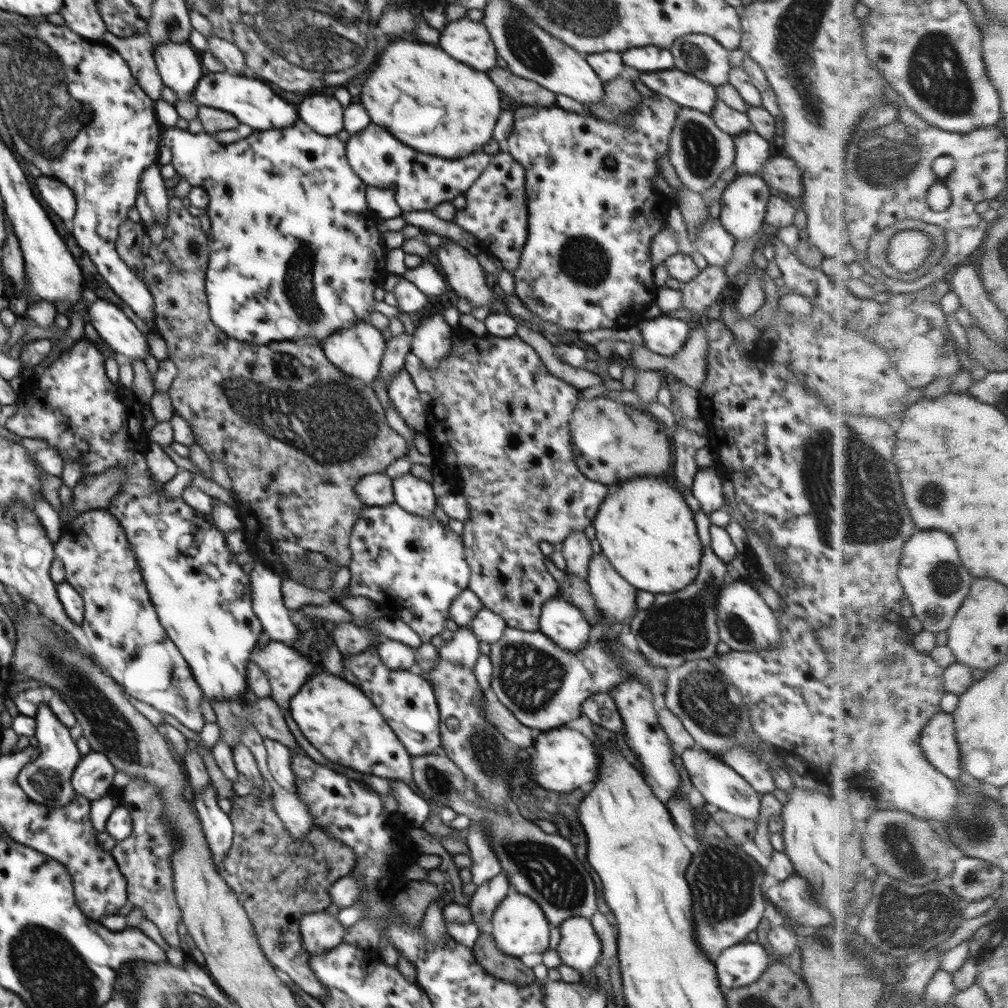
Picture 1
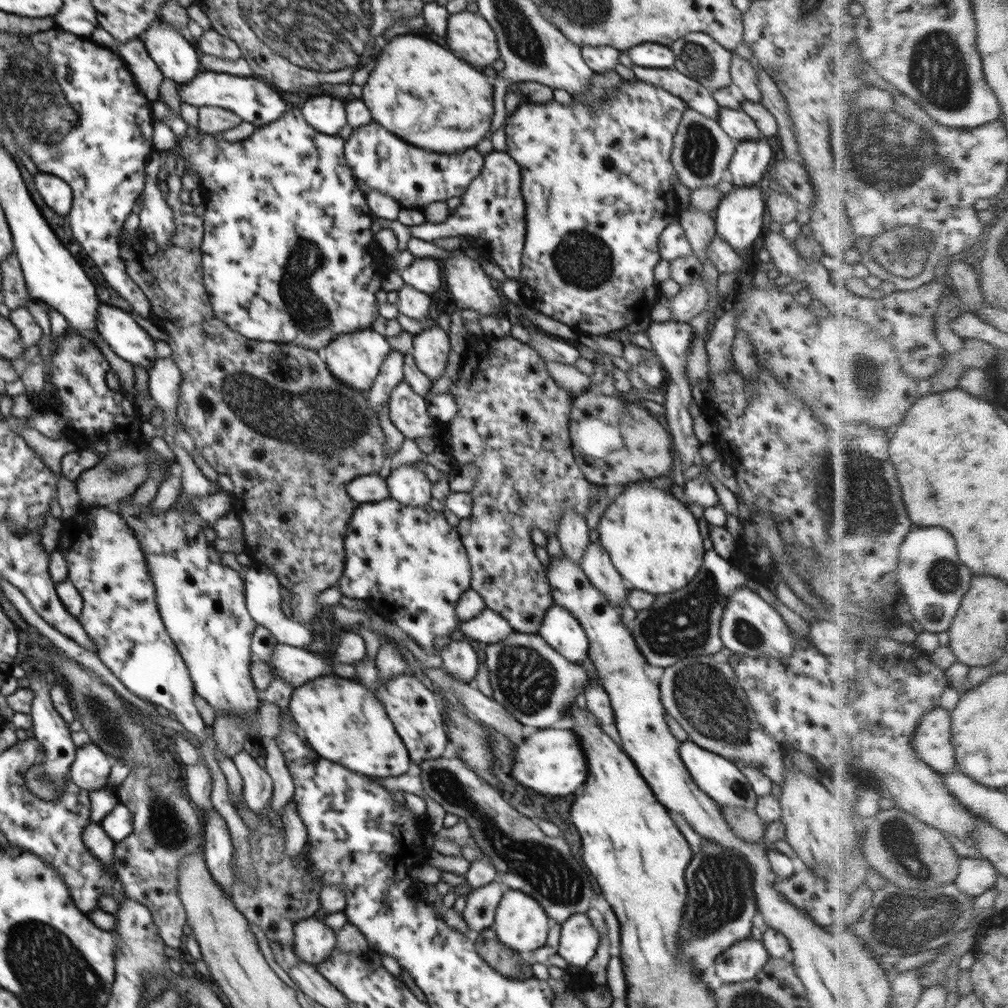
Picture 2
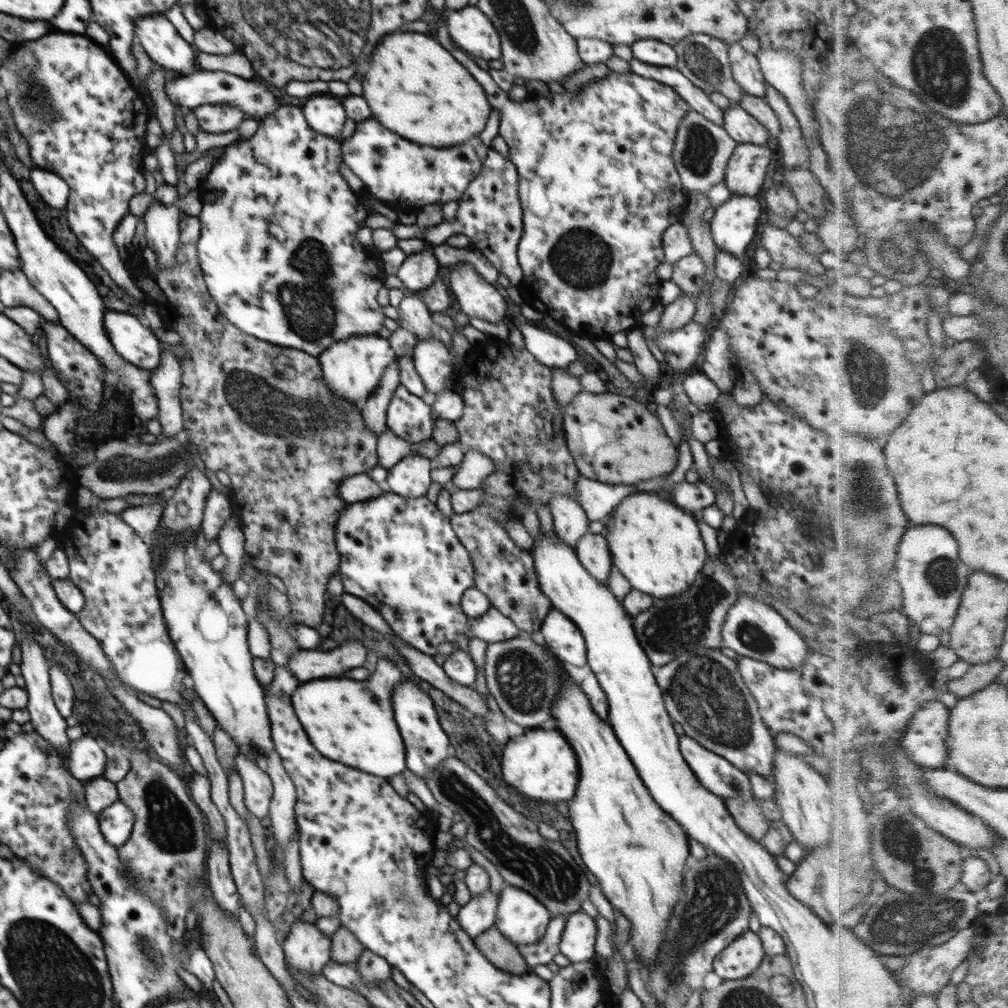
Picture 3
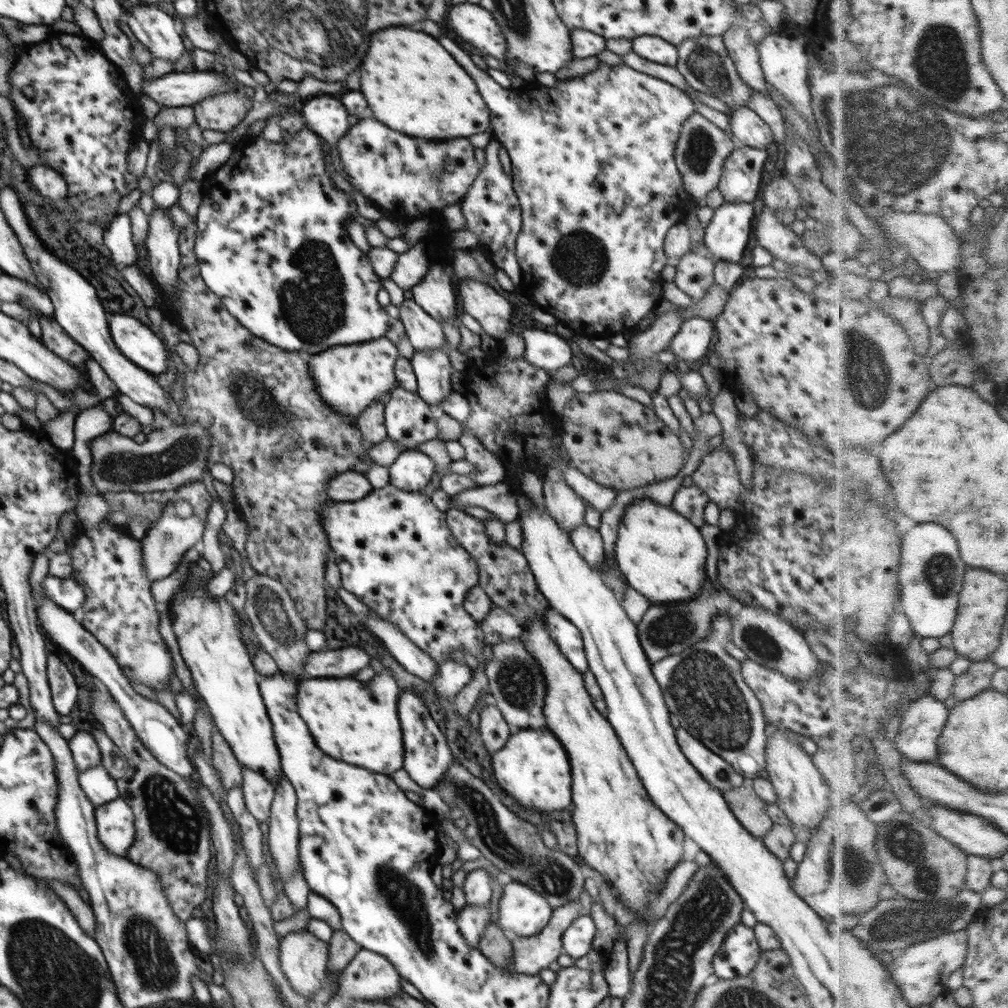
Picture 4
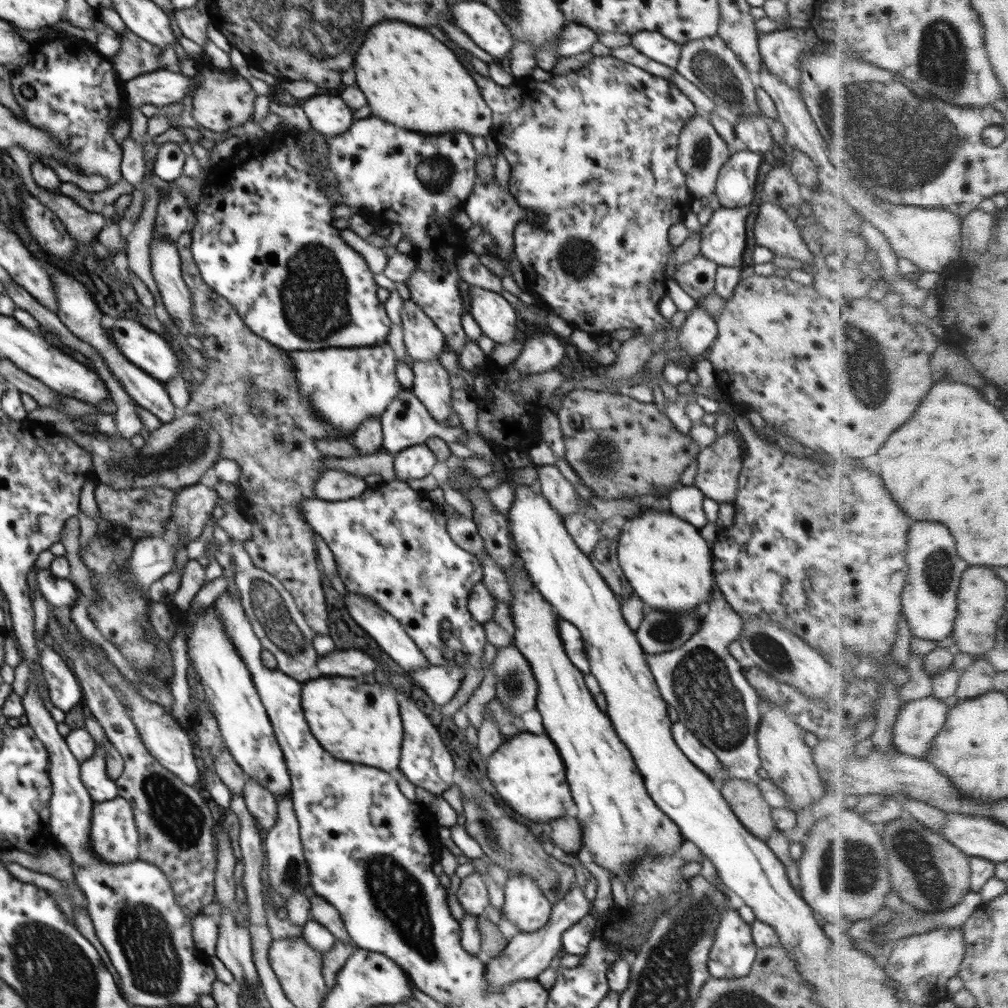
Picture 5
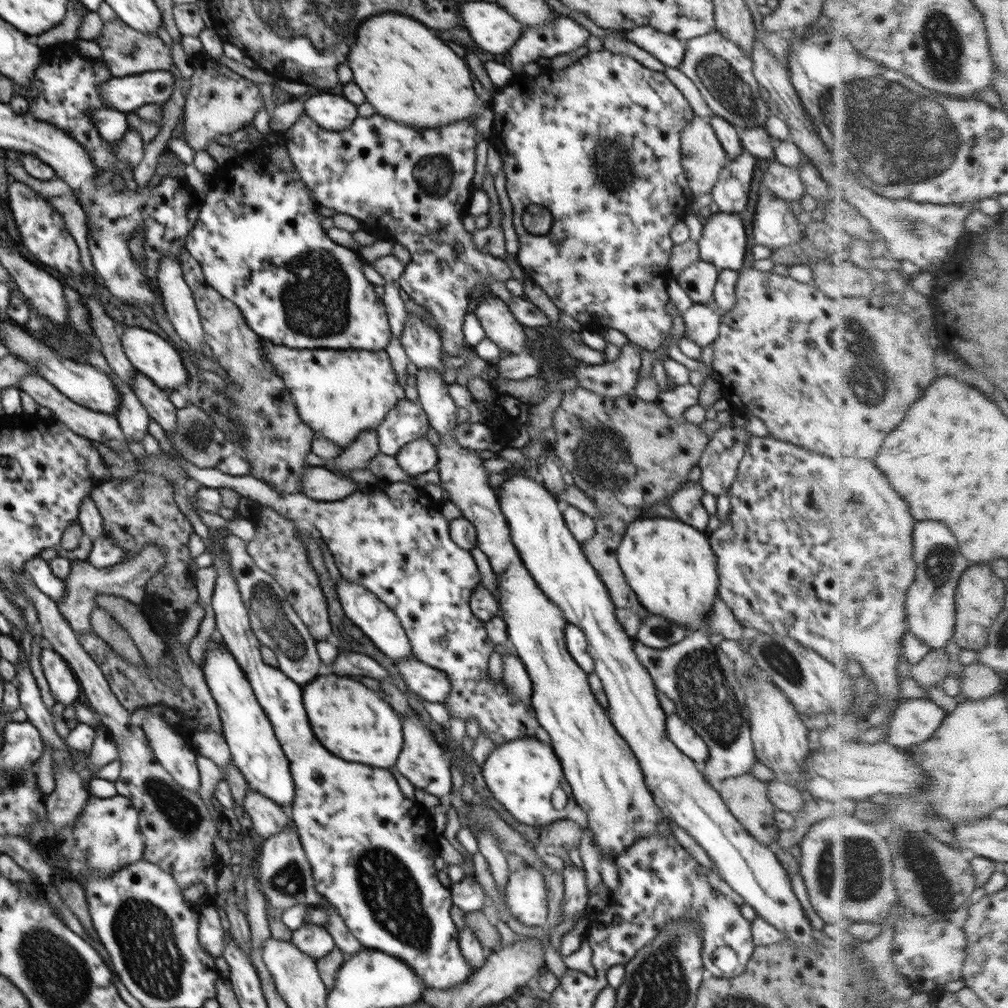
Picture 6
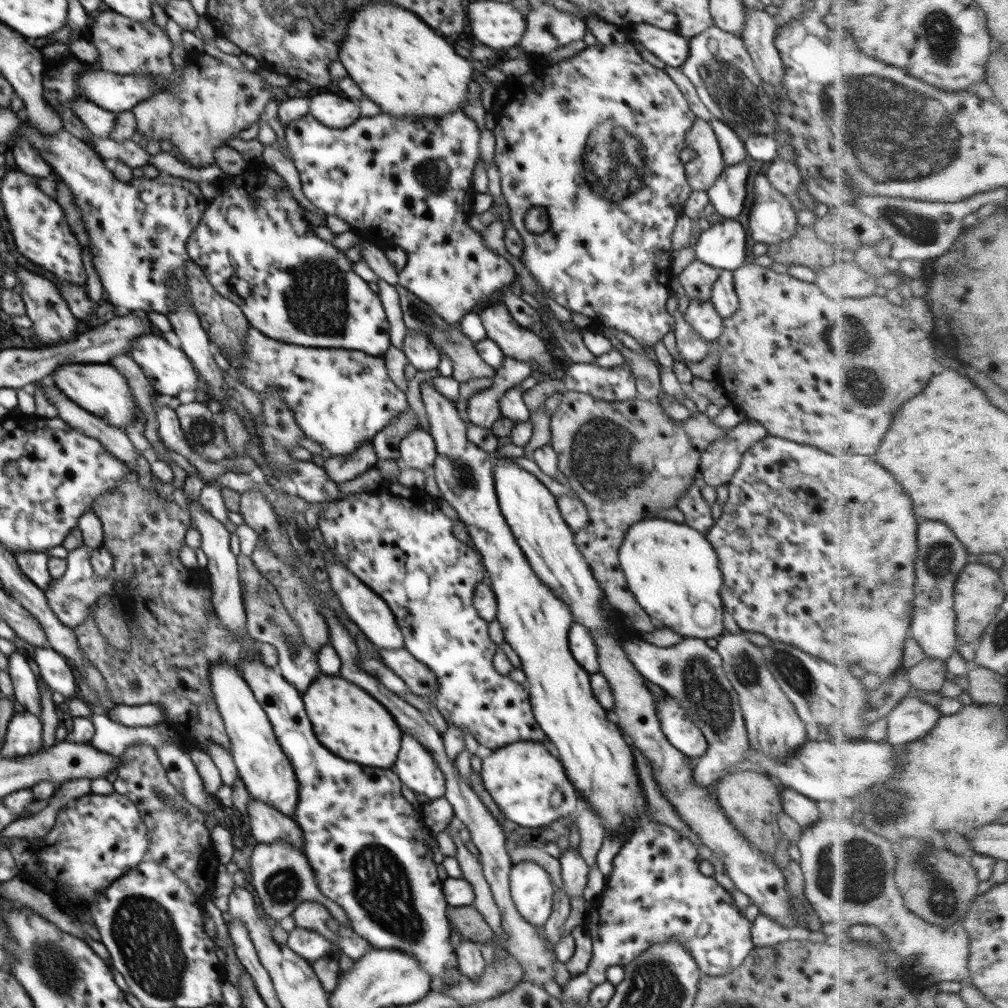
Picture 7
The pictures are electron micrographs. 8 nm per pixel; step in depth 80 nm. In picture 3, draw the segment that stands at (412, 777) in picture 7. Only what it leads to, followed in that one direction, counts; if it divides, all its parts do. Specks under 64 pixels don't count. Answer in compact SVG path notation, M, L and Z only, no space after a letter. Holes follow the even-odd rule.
M404 680L394 687L391 702L398 731L404 740L406 768L414 776L426 780L428 772L434 772L438 768L438 763L448 758L447 751L451 744L449 737L438 722L433 698L430 698L427 692L422 691L416 683Z

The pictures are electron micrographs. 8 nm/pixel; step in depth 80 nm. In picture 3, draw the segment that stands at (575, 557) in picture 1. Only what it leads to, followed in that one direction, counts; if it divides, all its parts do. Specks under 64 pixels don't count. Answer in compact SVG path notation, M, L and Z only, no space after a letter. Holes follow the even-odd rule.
M555 494L548 507L553 516L555 534L562 542L576 549L578 541L589 532L589 518L584 509L576 499L563 494Z

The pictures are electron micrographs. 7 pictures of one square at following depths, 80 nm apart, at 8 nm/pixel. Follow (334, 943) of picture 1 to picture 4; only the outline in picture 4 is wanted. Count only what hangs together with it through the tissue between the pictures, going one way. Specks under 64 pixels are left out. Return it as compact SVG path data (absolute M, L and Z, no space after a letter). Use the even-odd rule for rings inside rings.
M303 929L282 937L279 951L288 984L312 1001L312 995L326 985L329 945Z

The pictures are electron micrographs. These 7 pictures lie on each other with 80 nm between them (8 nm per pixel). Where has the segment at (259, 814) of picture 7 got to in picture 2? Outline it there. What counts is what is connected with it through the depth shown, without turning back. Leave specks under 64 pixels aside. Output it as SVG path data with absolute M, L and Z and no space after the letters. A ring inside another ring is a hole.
M246 751L237 752L231 759L243 779L242 796L248 808L256 814L268 811L273 795L272 778Z

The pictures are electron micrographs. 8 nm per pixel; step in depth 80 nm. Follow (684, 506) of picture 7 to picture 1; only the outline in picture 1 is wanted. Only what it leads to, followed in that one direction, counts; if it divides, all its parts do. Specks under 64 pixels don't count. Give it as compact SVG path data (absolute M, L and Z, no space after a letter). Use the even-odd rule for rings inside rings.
M714 467L698 470L693 480L693 496L700 503L701 511L706 515L725 507L725 496L722 493L722 479Z

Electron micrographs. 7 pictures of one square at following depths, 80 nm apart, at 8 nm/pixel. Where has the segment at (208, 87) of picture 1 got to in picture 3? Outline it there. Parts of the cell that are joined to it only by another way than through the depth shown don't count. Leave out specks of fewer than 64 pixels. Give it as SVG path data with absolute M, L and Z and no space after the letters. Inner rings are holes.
M197 70L188 74L176 76L165 84L165 92L171 102L180 107L194 109L203 104L231 104L239 108L244 114L250 114L255 120L262 120L272 114L280 103L274 94L263 85L260 79L240 78L240 75L222 71Z

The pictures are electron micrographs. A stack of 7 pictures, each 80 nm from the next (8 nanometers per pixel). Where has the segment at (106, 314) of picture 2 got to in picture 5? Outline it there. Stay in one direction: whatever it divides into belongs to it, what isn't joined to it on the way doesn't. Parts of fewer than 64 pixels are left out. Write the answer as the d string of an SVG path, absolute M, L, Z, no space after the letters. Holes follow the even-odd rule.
M125 317L114 319L111 334L113 334L113 340L115 340L117 347L131 364L138 366L140 370L159 380L162 384L176 378L181 365L178 357L180 354L176 352L177 348L172 349L162 335Z

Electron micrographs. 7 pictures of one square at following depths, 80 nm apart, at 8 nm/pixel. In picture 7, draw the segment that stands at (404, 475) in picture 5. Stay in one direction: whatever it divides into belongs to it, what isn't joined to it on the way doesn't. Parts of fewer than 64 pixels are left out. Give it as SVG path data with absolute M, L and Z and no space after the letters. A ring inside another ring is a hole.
M420 426L415 428L408 436L404 436L398 447L401 459L406 466L424 470L433 466L437 452L435 440L432 435Z

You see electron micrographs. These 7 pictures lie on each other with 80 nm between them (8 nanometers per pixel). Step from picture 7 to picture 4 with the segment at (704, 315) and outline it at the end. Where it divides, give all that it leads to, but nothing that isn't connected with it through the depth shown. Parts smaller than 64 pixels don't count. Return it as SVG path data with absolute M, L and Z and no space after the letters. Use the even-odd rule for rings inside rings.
M702 317L686 319L680 330L670 339L667 350L676 355L676 361L692 362L708 352L710 342L716 339L713 320Z

